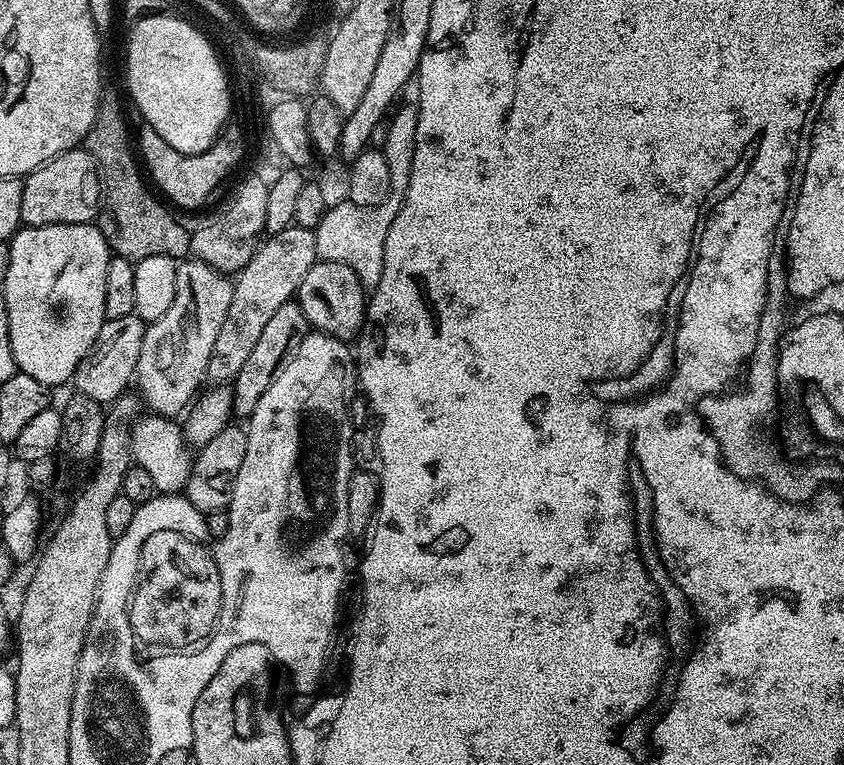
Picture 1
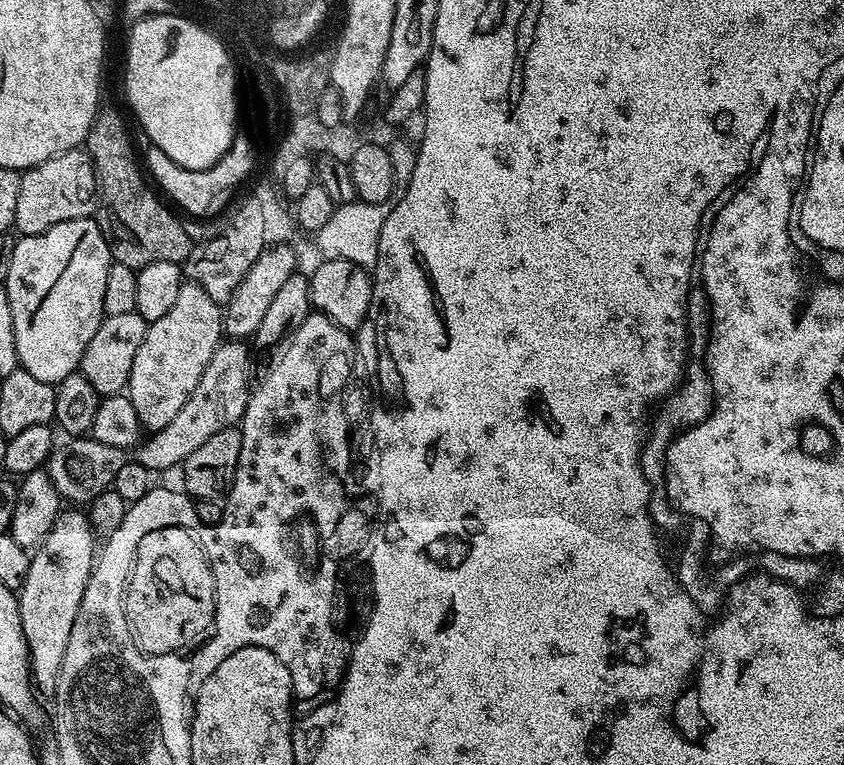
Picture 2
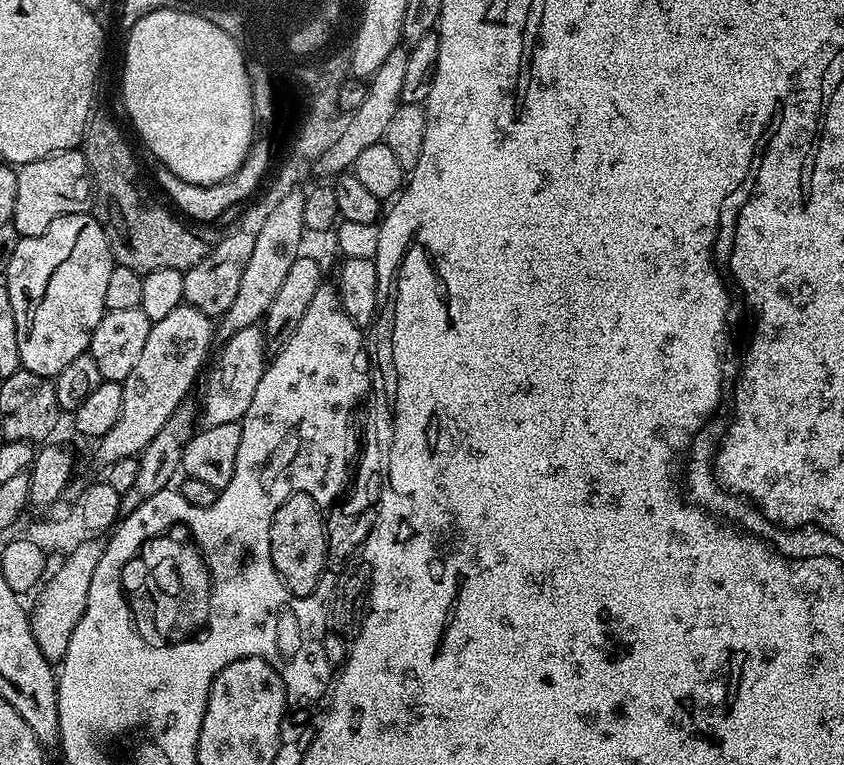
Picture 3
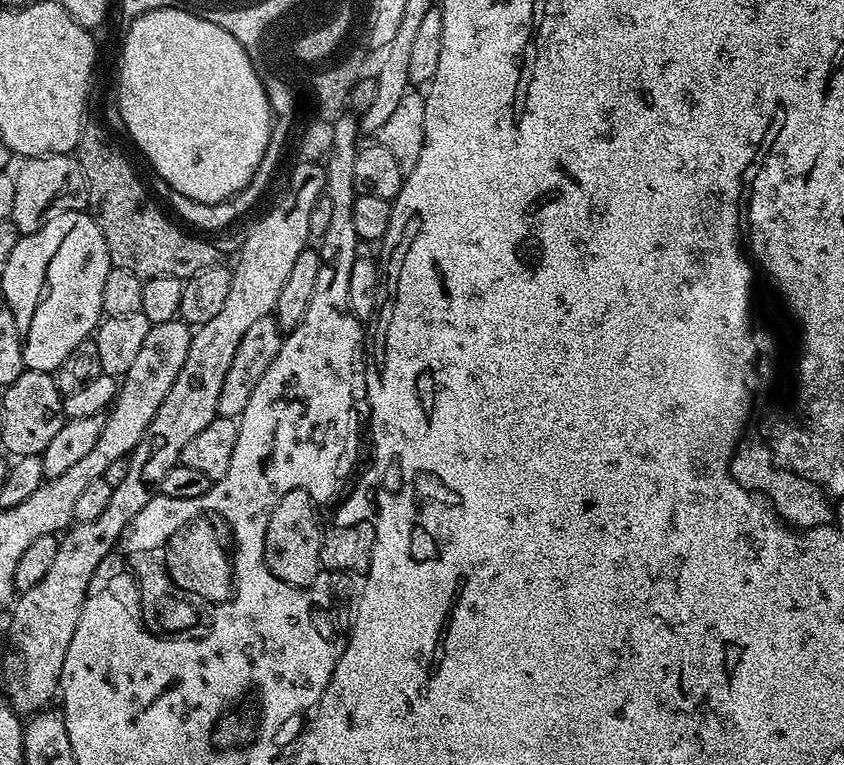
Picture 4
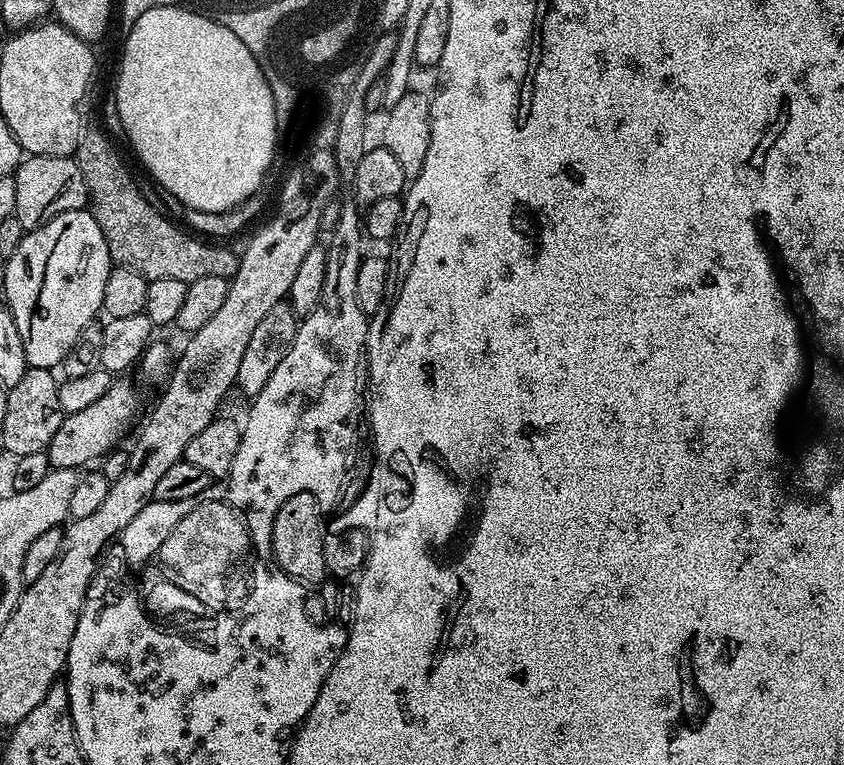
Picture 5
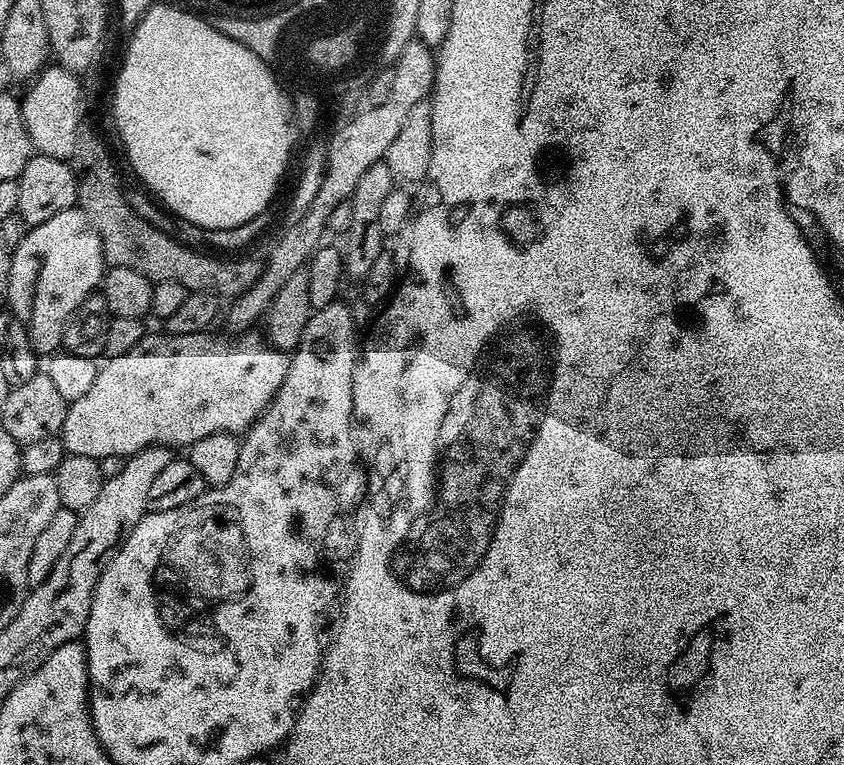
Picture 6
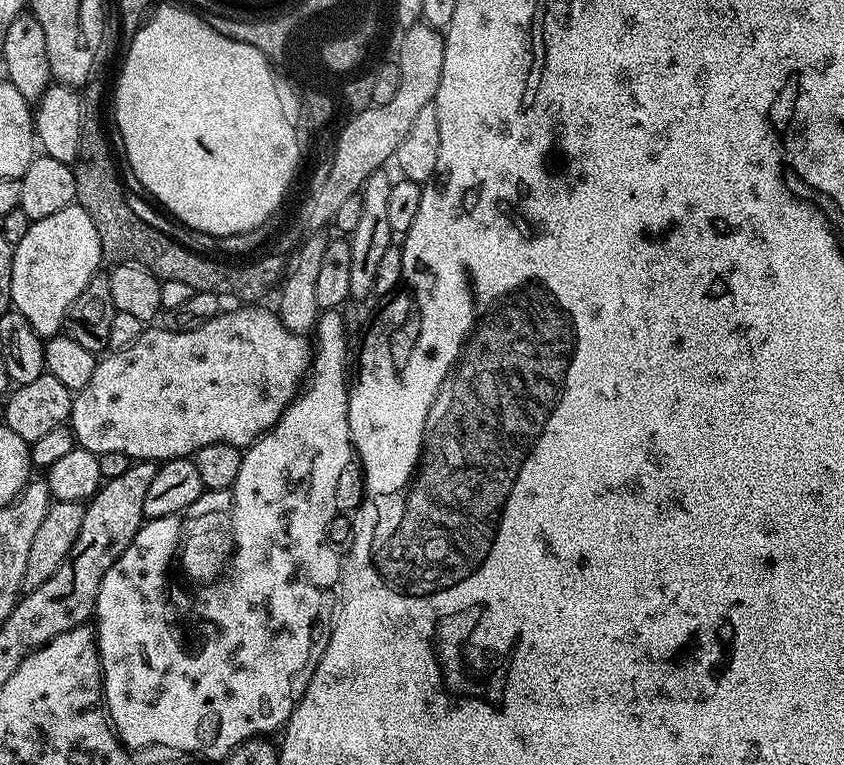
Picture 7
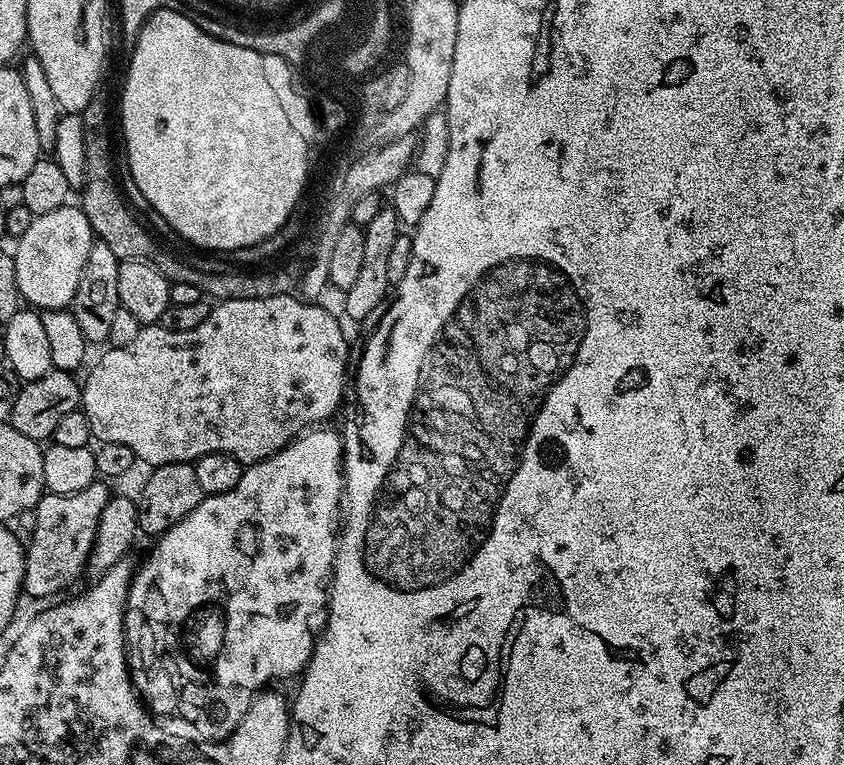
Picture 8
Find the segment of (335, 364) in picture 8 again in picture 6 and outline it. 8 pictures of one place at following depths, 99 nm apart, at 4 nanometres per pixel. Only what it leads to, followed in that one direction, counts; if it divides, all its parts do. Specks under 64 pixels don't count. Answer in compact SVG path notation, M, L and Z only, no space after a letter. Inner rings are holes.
M145 334L138 342L138 346L134 346L134 350L126 350L126 354L105 359L100 364L100 373L98 374L98 378L94 378L94 386L90 386L90 391L82 394L82 398L73 400L68 405L68 413L58 433L61 442L64 443L64 450L67 455L85 456L86 458L94 458L95 460L101 460L107 456L123 456L127 458L136 452L141 452L149 444L157 442L165 442L172 446L177 446L176 444L191 446L194 442L198 442L215 432L243 433L255 424L257 418L268 407L269 402L275 398L276 392L282 386L282 382L288 373L289 357L275 350L259 352L256 348L240 348L237 352L231 352L228 348L207 348L200 336L163 335L152 336L152 334Z

